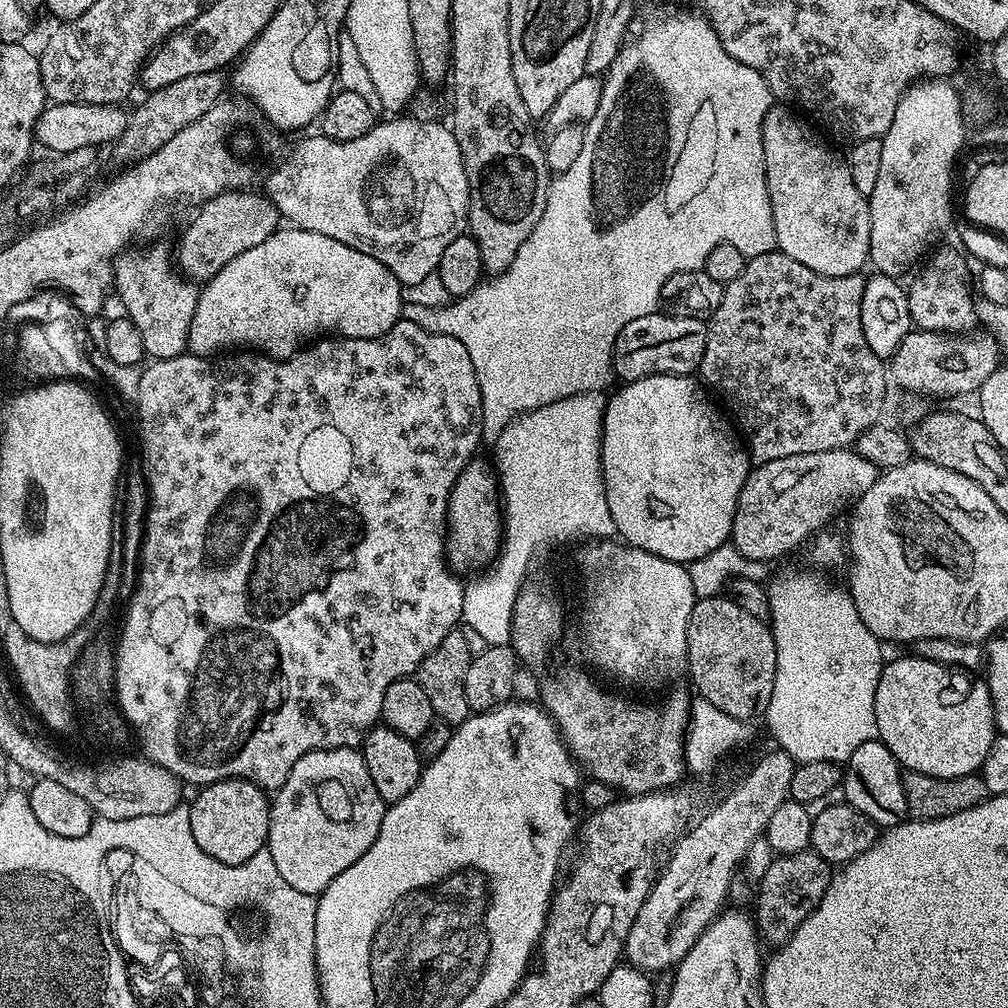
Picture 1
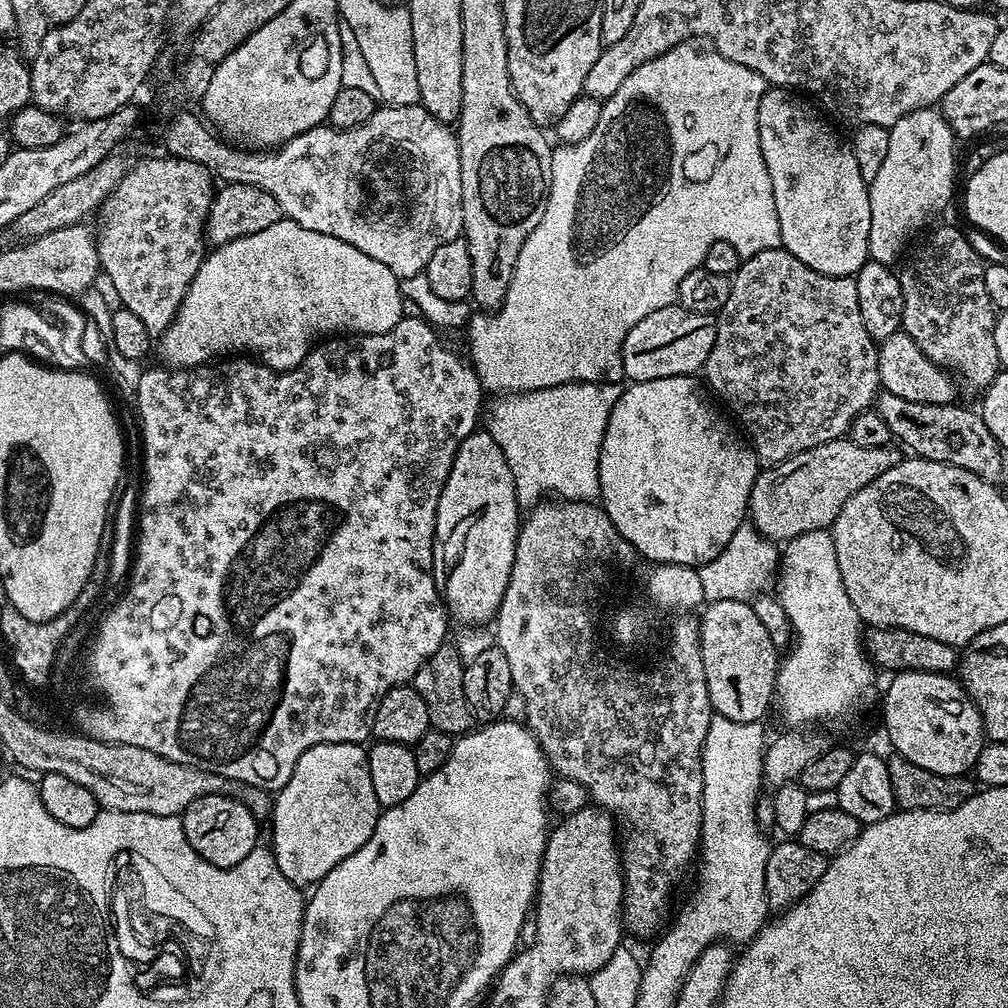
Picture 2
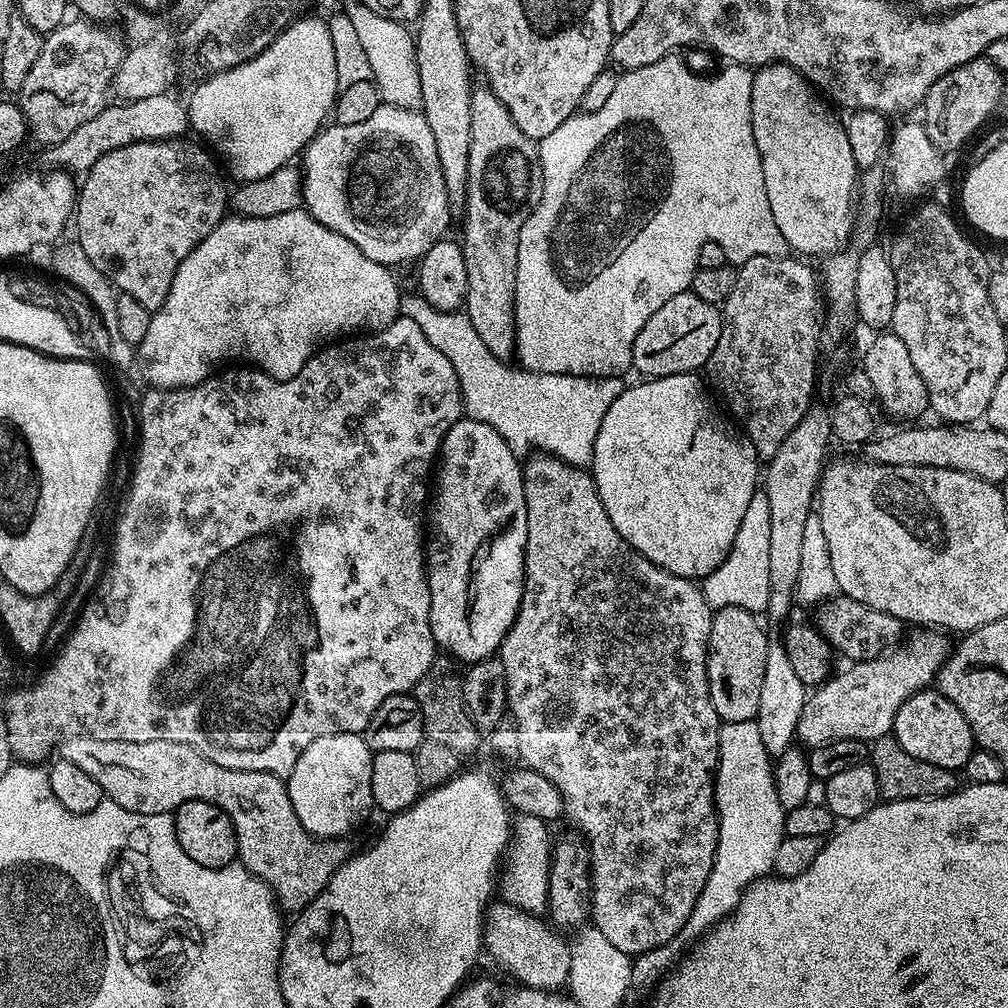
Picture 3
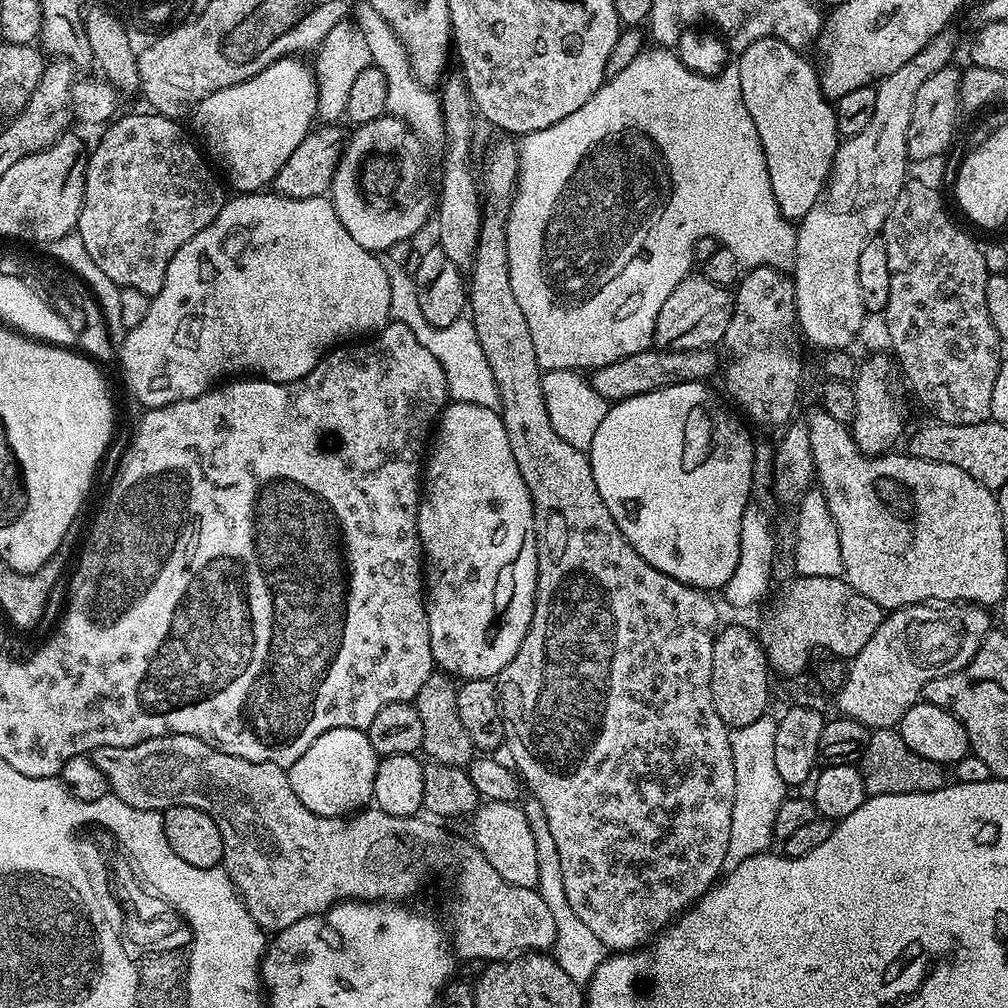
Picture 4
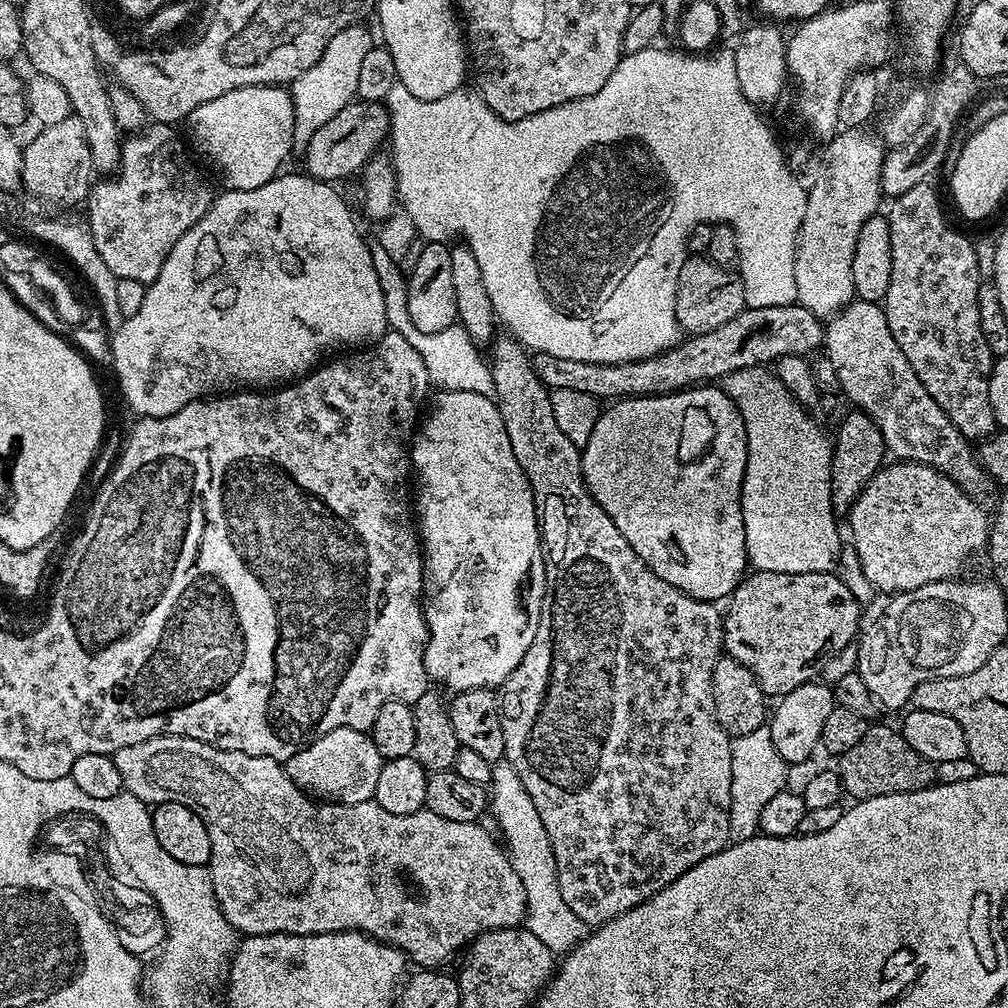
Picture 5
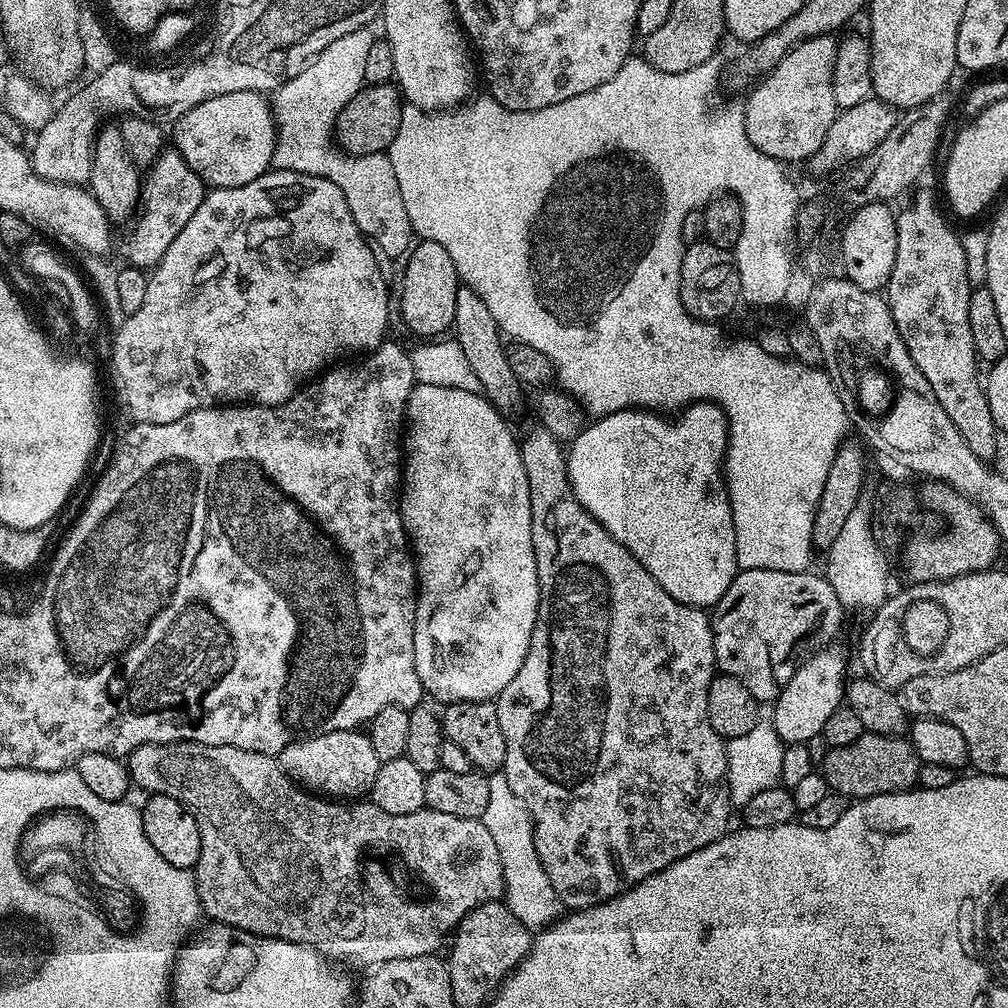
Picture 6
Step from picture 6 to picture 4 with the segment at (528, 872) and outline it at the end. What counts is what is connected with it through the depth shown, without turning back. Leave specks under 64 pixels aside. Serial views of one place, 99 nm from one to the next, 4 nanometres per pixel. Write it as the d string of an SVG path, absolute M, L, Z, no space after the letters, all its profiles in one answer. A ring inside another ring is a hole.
M531 798L525 799L522 804L526 821L529 822L530 831L534 836L535 849L538 854L538 880L536 888L539 891L542 902L550 906L550 914L554 914L554 926L556 927L555 942L552 947L553 959L562 966L566 974L579 984L591 981L593 972L598 968L606 955L606 949L594 933L586 927L574 914L574 909L566 899L566 886L562 886L562 861L558 859L558 846L554 846L554 838L550 834L550 826L546 826L546 814L538 801Z

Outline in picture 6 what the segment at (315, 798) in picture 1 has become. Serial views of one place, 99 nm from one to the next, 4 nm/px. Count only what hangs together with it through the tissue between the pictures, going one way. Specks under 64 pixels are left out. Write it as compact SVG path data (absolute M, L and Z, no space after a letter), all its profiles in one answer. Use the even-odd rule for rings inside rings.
M360 730L305 736L303 740L295 740L283 748L278 759L280 768L291 780L324 798L367 797L381 766L367 735Z

